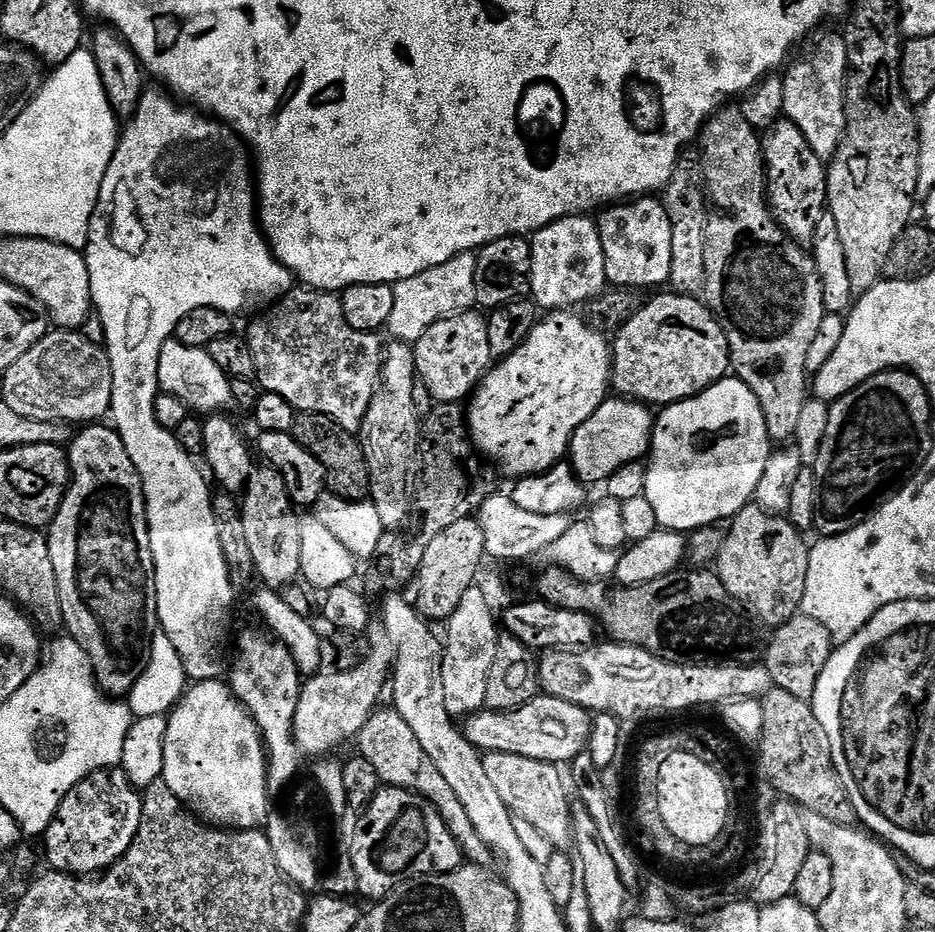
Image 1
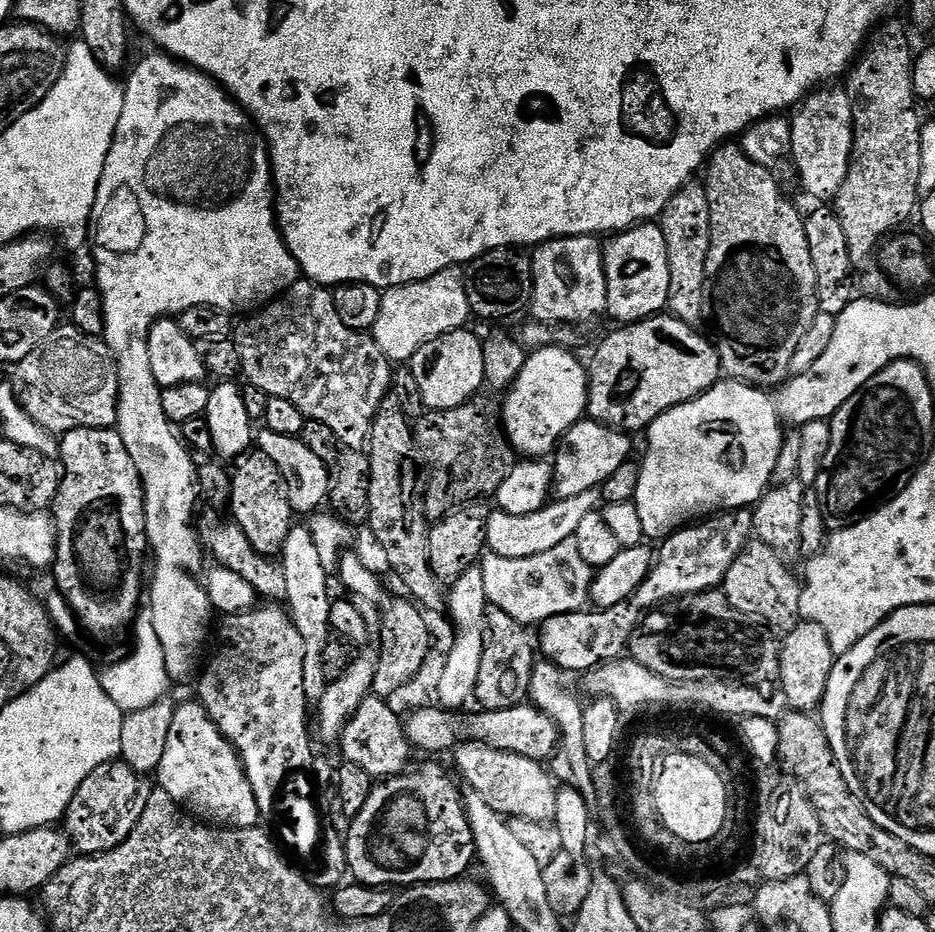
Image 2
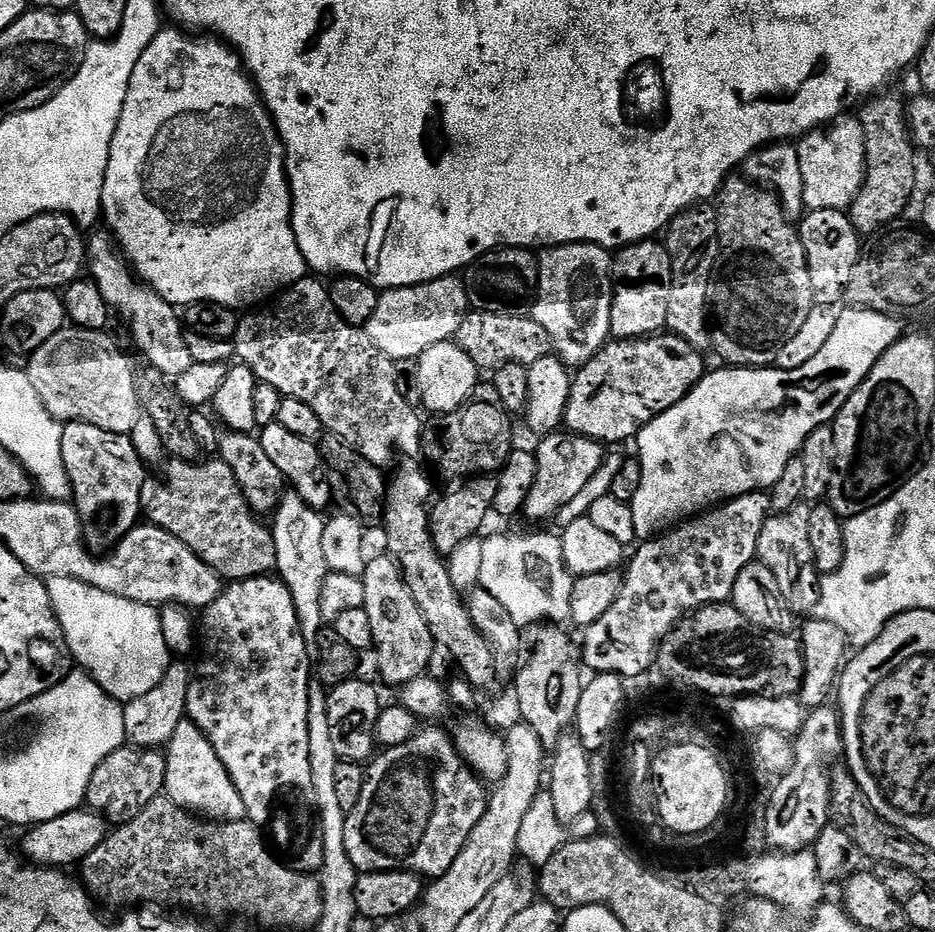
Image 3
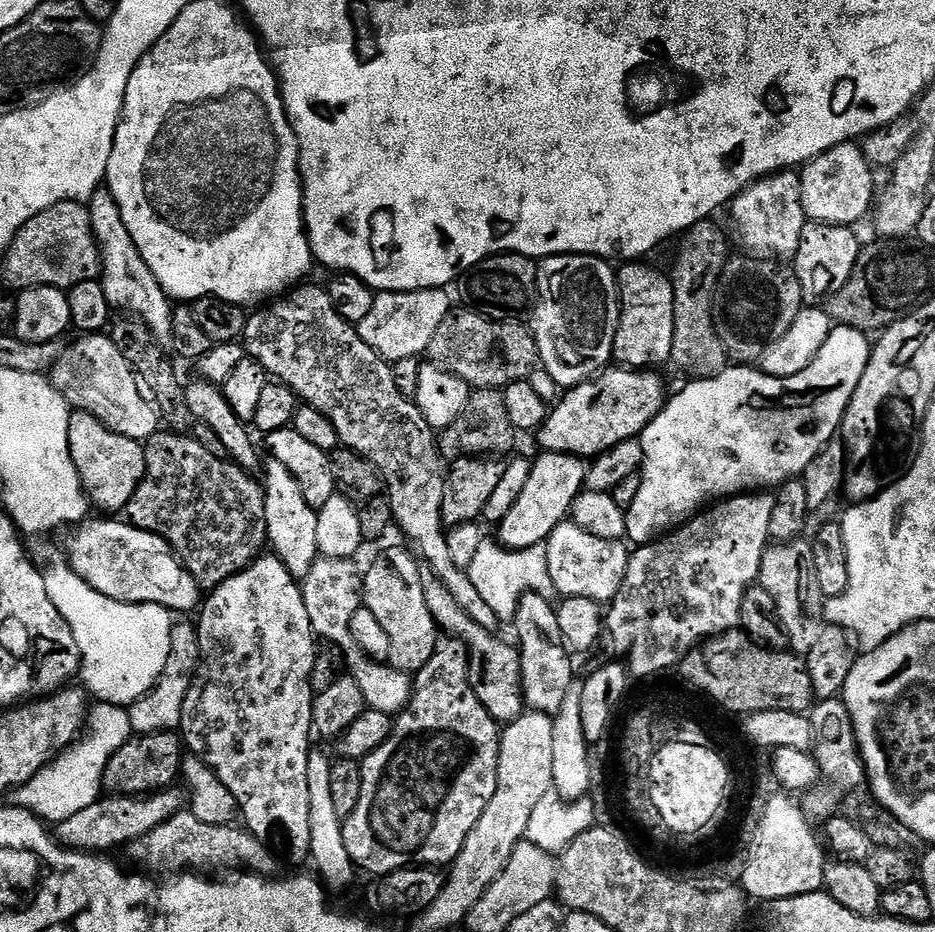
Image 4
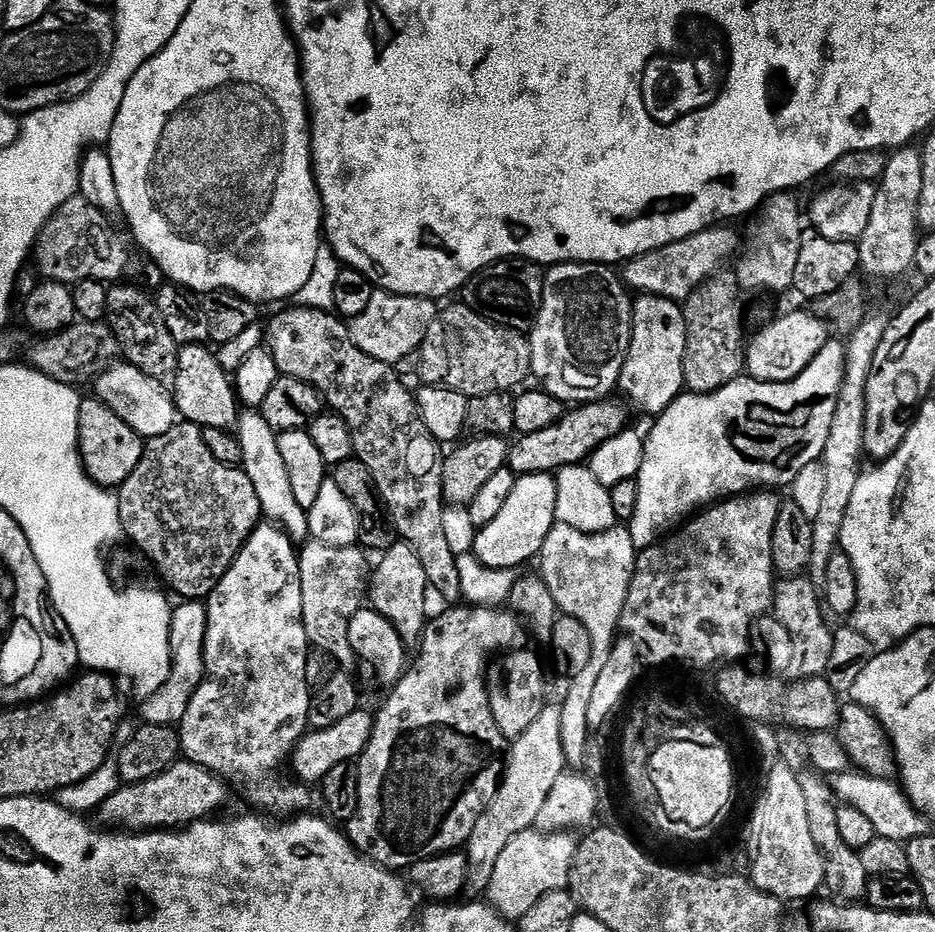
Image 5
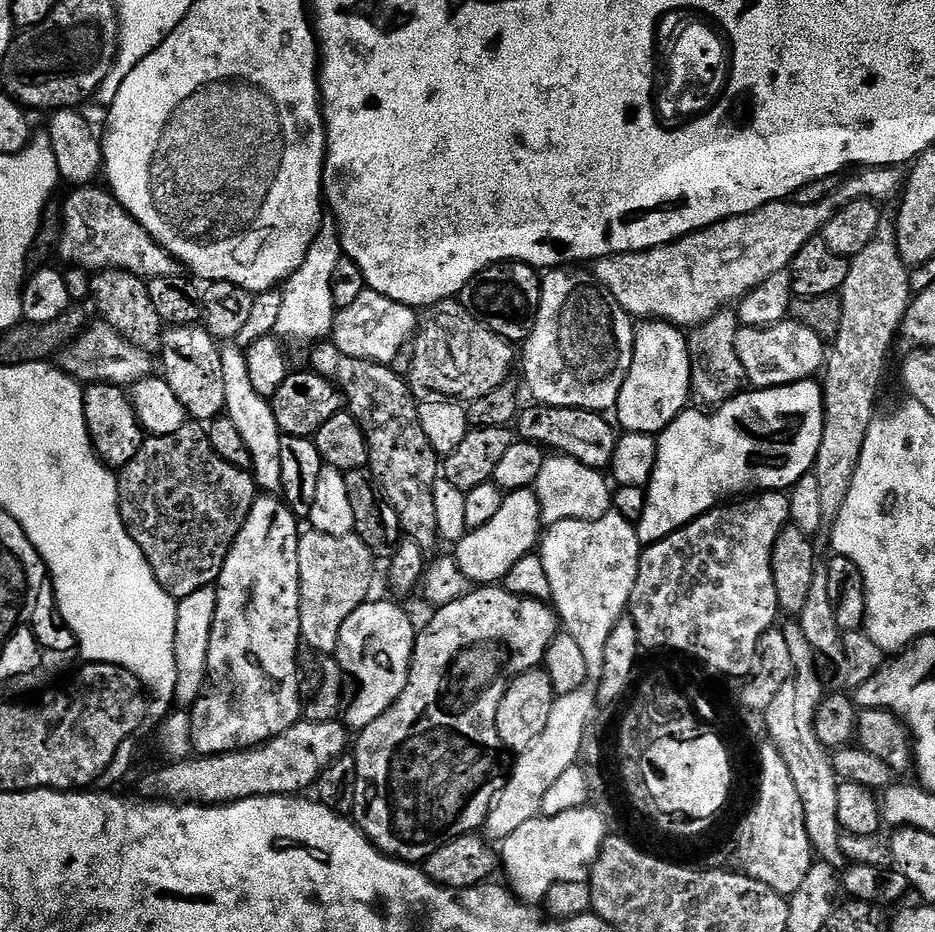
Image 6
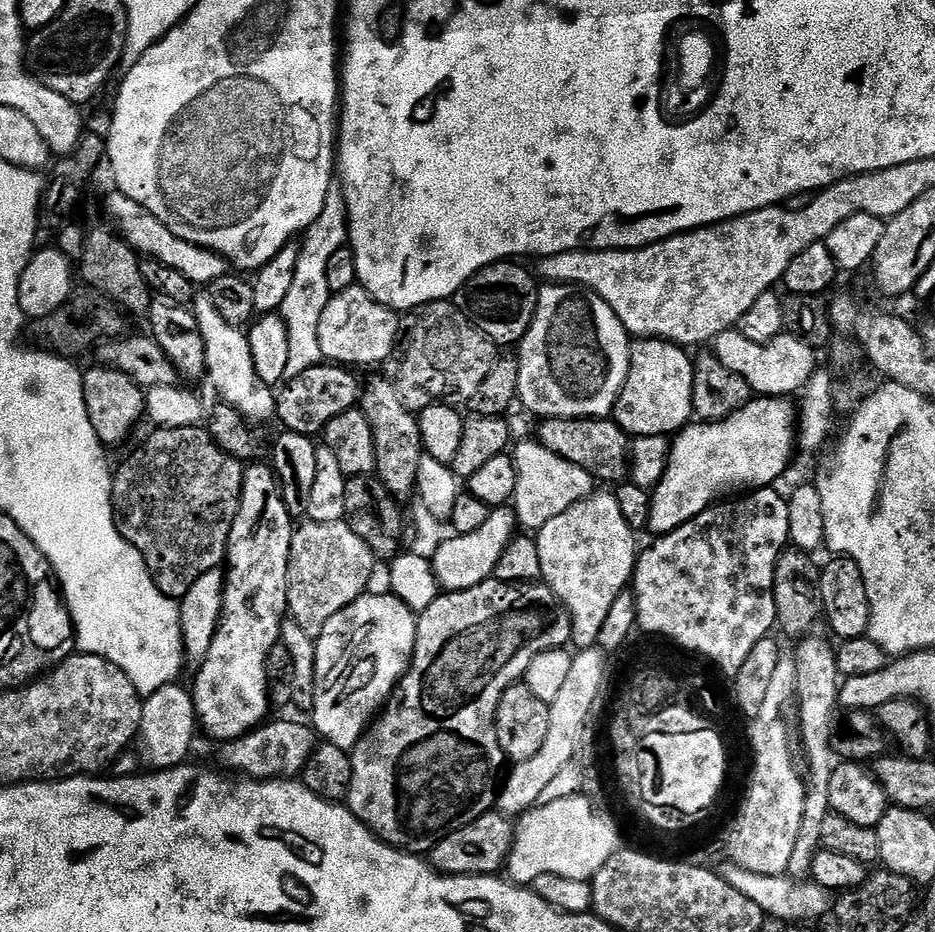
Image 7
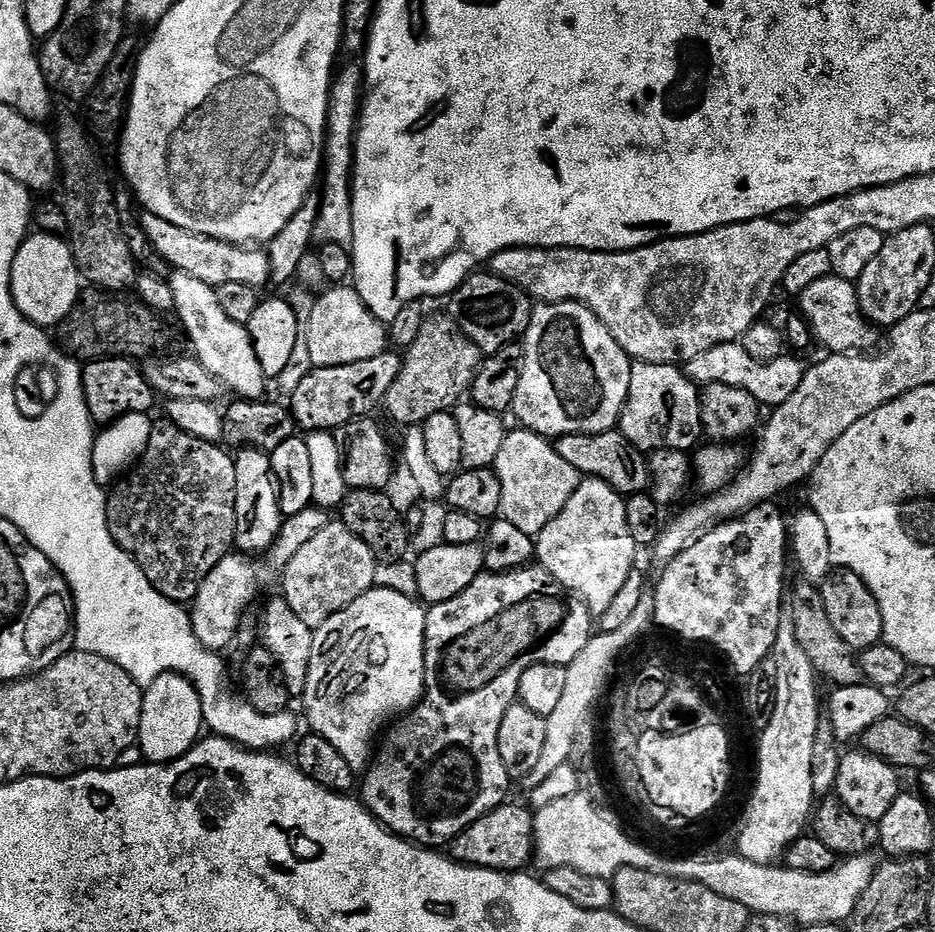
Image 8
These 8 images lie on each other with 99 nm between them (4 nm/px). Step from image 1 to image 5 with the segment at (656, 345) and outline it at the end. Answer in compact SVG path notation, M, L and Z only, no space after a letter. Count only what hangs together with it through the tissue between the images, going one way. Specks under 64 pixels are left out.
M605 398L592 404L581 404L565 411L564 416L554 426L546 426L546 430L537 430L535 434L520 436L517 444L513 443L509 447L507 467L511 468L517 477L522 477L535 472L555 474L571 464L583 465L592 455L592 451L602 446L602 442L614 438L614 434L629 427L629 409L617 400Z

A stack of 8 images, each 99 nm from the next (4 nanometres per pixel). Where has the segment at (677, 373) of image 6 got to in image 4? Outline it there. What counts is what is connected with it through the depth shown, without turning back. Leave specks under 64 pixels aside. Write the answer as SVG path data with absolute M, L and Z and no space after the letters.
M624 262L619 265L616 286L620 289L620 321L614 334L612 359L617 365L637 370L656 370L659 364L668 364L674 346L674 286L667 275L644 264L648 262Z

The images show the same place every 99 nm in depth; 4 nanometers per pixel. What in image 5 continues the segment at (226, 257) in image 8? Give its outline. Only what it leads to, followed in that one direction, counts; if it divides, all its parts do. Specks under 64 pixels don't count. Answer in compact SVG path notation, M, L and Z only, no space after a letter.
M82 195L71 196L62 202L36 238L34 265L39 275L44 280L69 286L81 284L83 280L119 281L128 268L130 240L108 220L111 220L109 213L98 210L98 206L90 206Z

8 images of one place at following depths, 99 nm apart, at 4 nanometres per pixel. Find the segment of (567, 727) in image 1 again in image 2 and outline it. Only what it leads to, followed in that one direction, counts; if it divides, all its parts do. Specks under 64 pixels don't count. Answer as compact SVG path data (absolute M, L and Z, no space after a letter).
M525 702L493 712L477 711L477 716L460 716L455 711L445 711L442 707L418 708L407 717L408 743L413 749L424 752L444 752L459 742L475 742L496 748L500 752L522 754L541 762L547 761L560 742L559 726L540 708Z

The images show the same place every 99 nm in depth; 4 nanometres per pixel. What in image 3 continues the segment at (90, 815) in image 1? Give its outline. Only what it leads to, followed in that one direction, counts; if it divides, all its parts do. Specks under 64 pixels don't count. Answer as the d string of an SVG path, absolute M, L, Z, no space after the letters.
M125 746L114 750L114 754L110 754L110 758L106 758L98 770L94 770L94 778L90 778L87 807L103 816L109 825L128 823L164 792L167 762L167 755L159 748Z

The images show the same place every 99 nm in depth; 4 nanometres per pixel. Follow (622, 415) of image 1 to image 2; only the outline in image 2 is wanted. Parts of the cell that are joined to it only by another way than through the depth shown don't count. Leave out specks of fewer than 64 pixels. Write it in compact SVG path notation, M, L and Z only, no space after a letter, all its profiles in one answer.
M579 420L560 441L554 452L554 492L559 499L574 498L591 488L600 488L633 455L633 437L629 433L599 424L596 420Z

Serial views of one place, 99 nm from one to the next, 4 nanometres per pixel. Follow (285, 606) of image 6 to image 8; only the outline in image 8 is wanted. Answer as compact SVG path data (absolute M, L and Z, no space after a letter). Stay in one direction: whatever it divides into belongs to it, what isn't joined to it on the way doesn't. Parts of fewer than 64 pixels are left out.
M242 448L235 453L236 477L236 543L244 554L264 554L280 536L285 517L280 513L280 490L272 474L272 458L256 448Z

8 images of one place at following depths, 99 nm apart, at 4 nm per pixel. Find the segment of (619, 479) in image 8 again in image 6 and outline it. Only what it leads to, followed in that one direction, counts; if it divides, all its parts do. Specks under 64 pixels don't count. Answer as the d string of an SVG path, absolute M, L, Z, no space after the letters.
M535 402L529 405L529 408L527 405L514 421L519 439L539 444L541 448L556 454L572 456L578 462L597 470L607 469L611 465L618 432L607 415L581 408L563 408Z

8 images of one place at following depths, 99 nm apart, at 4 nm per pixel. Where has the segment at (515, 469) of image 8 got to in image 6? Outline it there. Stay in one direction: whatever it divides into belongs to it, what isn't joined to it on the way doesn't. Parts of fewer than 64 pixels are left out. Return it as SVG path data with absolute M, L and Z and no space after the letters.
M563 454L549 455L547 459L545 459L542 470L538 474L534 485L534 491L540 503L541 521L543 521L545 525L551 526L563 520L593 520L594 518L602 518L606 513L613 511L613 489L611 487L608 488L609 481L606 479L606 476L606 481L604 481L604 476L605 473L603 471L586 466L572 456Z

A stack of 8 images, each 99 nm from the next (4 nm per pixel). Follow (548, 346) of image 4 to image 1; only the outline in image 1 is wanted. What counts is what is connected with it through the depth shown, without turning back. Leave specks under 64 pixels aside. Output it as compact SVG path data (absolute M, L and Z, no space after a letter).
M587 215L563 216L560 220L539 228L531 233L532 246L532 291L531 299L540 310L572 310L579 304L584 306L605 291L608 279L606 278L606 262L602 250L600 229L595 219Z

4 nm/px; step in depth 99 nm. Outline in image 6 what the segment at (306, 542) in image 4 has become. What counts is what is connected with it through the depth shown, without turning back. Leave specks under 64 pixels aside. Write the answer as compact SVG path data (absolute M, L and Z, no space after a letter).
M235 346L221 347L222 382L226 382L226 402L224 412L234 422L234 427L242 433L246 447L250 449L252 477L256 479L257 489L268 494L280 492L282 486L282 433L278 422L274 422L274 410L269 397L258 394L250 383L246 367L245 349Z

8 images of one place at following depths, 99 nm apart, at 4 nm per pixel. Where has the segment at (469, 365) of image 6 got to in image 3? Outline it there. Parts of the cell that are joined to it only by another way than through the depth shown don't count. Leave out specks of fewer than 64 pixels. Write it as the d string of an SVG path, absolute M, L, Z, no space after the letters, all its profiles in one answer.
M469 311L454 340L481 370L495 370L508 364L529 368L554 350L550 334L535 319L524 314L510 316Z

